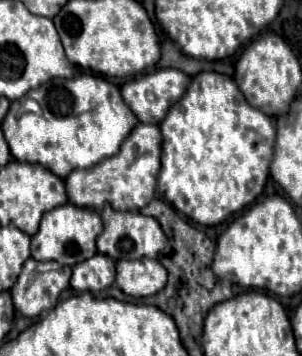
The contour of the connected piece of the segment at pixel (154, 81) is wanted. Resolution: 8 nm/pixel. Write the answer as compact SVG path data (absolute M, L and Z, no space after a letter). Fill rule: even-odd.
M161 68L151 74L139 74L139 76L131 78L129 82L125 82L121 86L121 94L123 94L123 100L127 102L127 106L137 114L139 122L159 124L165 118L167 110L185 94L187 84L189 84L189 76L183 74L181 70Z

